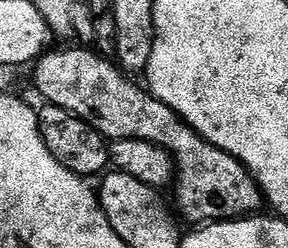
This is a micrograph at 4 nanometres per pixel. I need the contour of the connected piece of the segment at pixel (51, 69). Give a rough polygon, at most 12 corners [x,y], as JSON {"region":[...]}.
{"region":[[88,46],[35,61],[41,101],[176,157],[179,215],[261,211],[256,180]]}

